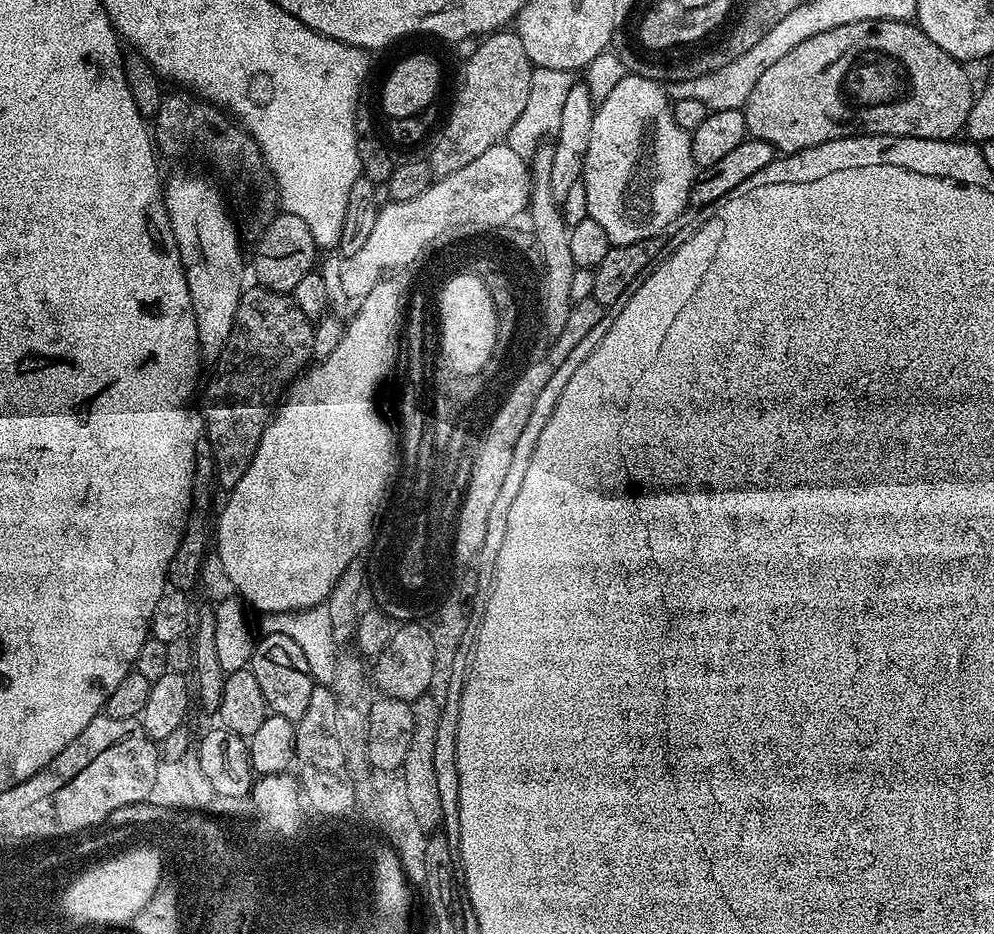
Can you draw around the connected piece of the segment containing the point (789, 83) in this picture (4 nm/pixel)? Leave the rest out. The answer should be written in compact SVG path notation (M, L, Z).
M867 20L866 22L850 22L846 26L834 26L834 30L826 30L822 34L814 34L814 38L806 38L806 42L798 42L790 54L785 54L779 62L774 62L762 78L750 90L750 98L742 109L748 127L748 136L753 140L765 140L771 148L780 154L801 152L807 148L819 148L828 140L841 140L843 136L860 133L866 136L913 136L923 140L956 140L959 132L965 131L968 115L972 109L974 88L972 80L963 63L954 59L942 46L934 46L928 35L915 23L906 20Z

